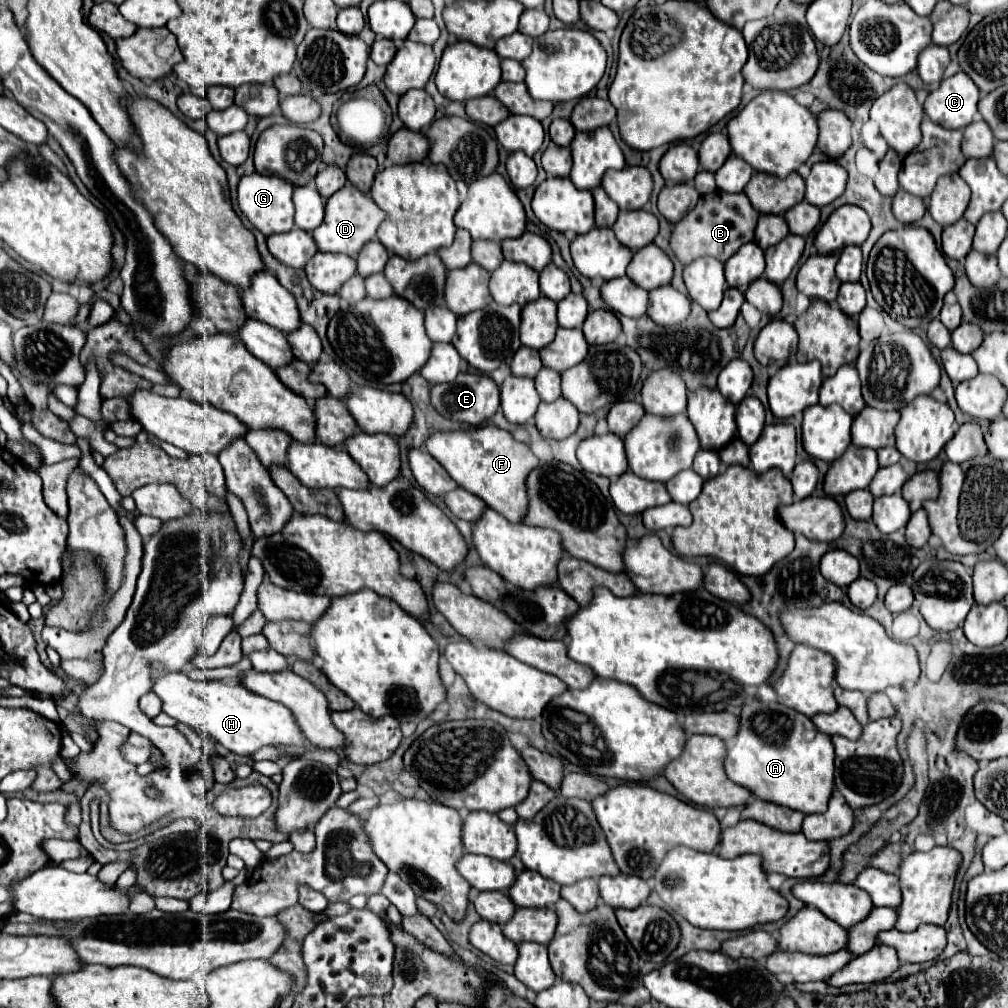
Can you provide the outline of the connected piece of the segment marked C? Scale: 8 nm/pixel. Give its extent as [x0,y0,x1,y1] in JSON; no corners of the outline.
[925,71,979,129]

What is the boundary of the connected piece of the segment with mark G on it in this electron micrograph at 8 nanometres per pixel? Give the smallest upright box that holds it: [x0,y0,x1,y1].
[237,173,295,237]

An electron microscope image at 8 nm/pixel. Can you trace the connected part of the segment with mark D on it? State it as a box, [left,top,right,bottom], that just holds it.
[313,183,385,257]

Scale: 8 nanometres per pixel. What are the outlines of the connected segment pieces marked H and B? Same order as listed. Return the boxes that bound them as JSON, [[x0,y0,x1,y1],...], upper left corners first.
[[153,671,305,755],[671,189,759,265]]

